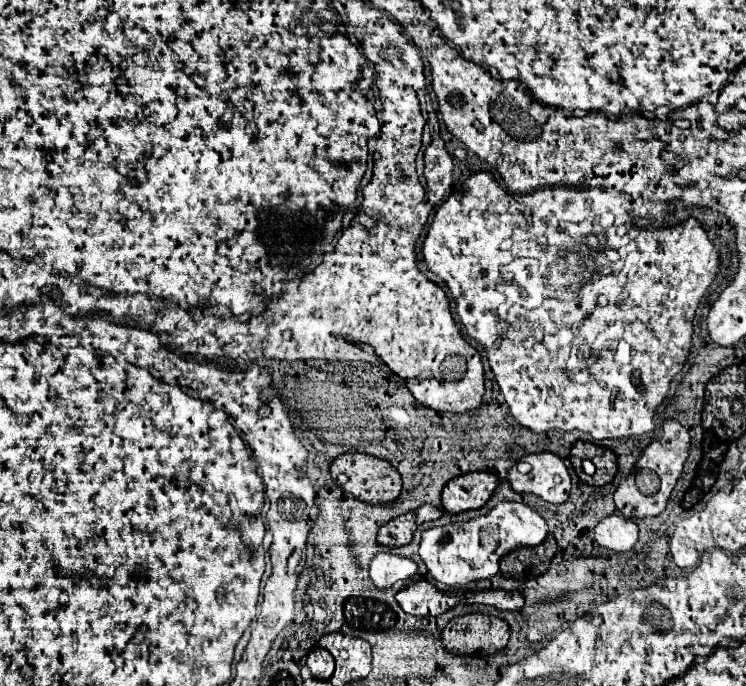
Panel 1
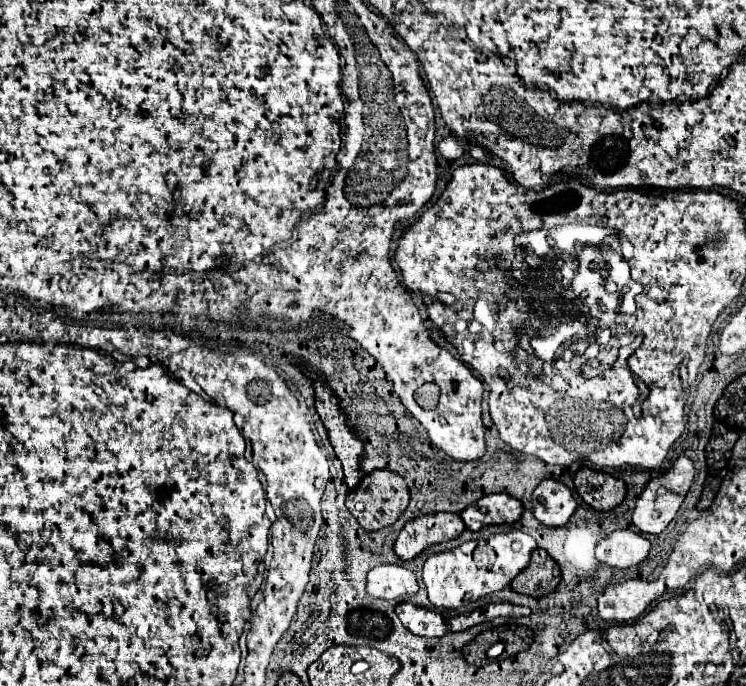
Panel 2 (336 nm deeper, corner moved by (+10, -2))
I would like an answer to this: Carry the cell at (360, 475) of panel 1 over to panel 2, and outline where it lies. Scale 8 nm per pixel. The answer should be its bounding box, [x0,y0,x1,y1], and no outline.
[346,469,410,531]

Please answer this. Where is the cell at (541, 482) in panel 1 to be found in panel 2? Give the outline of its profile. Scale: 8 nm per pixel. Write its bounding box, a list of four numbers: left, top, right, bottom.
[532,479,578,527]

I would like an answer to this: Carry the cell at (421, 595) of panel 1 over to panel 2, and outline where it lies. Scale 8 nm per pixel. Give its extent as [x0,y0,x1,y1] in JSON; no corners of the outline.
[396,603,450,637]

